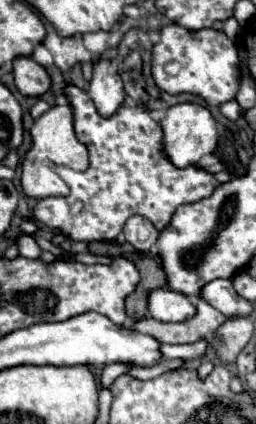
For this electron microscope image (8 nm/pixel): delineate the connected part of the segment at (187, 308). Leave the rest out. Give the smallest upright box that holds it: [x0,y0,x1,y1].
[148,288,196,322]

